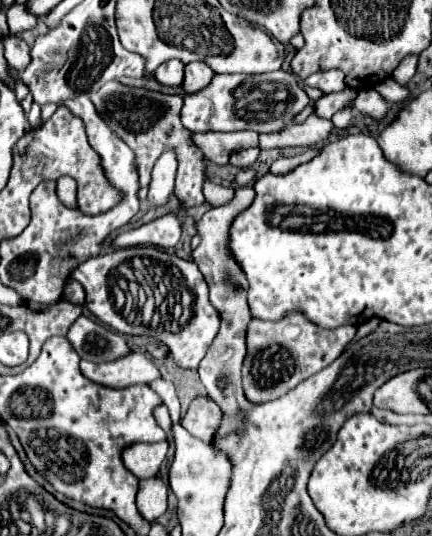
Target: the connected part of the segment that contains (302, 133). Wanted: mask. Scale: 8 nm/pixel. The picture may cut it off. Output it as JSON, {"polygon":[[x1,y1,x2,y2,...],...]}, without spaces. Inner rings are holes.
{"polygon":[[309,116,299,126,287,126,283,132,271,132,259,136,259,148,297,148,297,146,315,146,319,140,325,140,333,124,327,120,317,120,317,116]]}

